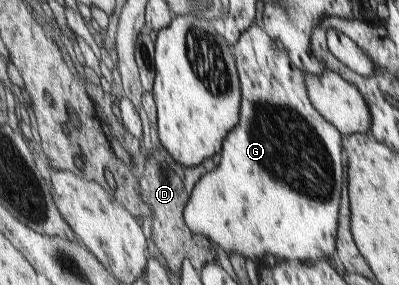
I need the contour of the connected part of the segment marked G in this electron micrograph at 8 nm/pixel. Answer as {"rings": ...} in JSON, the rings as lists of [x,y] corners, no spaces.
{"rings":[[[252,25],[239,39],[238,44],[231,46],[234,59],[236,60],[236,70],[238,78],[242,80],[242,92],[244,92],[244,106],[242,106],[242,120],[224,141],[224,152],[222,152],[221,163],[216,170],[205,174],[195,186],[187,206],[185,208],[185,221],[190,230],[195,235],[205,236],[212,242],[220,246],[226,254],[240,254],[245,258],[250,258],[254,262],[263,262],[266,254],[271,254],[277,260],[287,261],[299,260],[305,262],[317,262],[320,260],[336,259],[337,241],[339,236],[338,212],[341,209],[341,198],[343,197],[343,186],[347,178],[345,148],[343,145],[344,135],[331,123],[324,118],[319,110],[316,110],[307,89],[306,74],[300,70],[287,51],[280,50],[280,46],[274,39],[260,26]]]}

